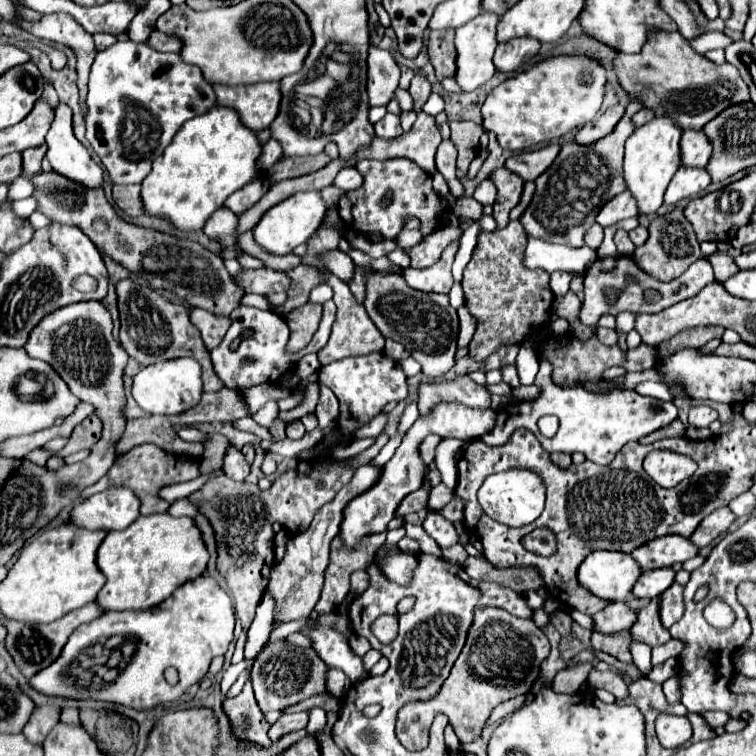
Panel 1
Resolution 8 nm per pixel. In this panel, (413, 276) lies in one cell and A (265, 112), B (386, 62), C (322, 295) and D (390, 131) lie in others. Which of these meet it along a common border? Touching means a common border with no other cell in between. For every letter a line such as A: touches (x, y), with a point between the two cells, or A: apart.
A: apart
B: apart
C: apart
D: apart

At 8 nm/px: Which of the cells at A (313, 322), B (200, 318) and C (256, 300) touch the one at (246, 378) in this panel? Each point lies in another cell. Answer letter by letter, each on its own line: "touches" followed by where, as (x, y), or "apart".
A: touches (310, 339)
B: touches (225, 334)
C: touches (254, 307)

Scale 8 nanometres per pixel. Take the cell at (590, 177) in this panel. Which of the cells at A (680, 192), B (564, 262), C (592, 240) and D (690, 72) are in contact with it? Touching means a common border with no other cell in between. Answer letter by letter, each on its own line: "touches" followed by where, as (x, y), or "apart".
A: apart
B: touches (555, 243)
C: touches (585, 233)
D: touches (638, 100)

